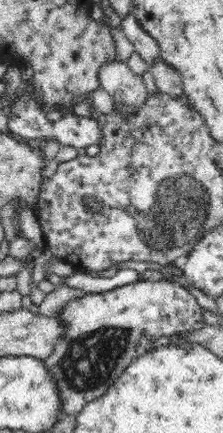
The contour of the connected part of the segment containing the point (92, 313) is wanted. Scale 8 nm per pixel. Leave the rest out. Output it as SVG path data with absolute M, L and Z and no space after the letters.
M145 279L113 290L80 293L75 299L63 304L55 315L63 325L63 332L51 354L41 359L47 369L47 375L51 375L57 385L62 416L75 417L88 402L103 396L112 382L115 382L136 358L147 351L155 350L153 342L163 336L183 336L185 333L188 336L189 333L207 326L203 319L204 313L197 300L183 286L165 279L157 282Z

